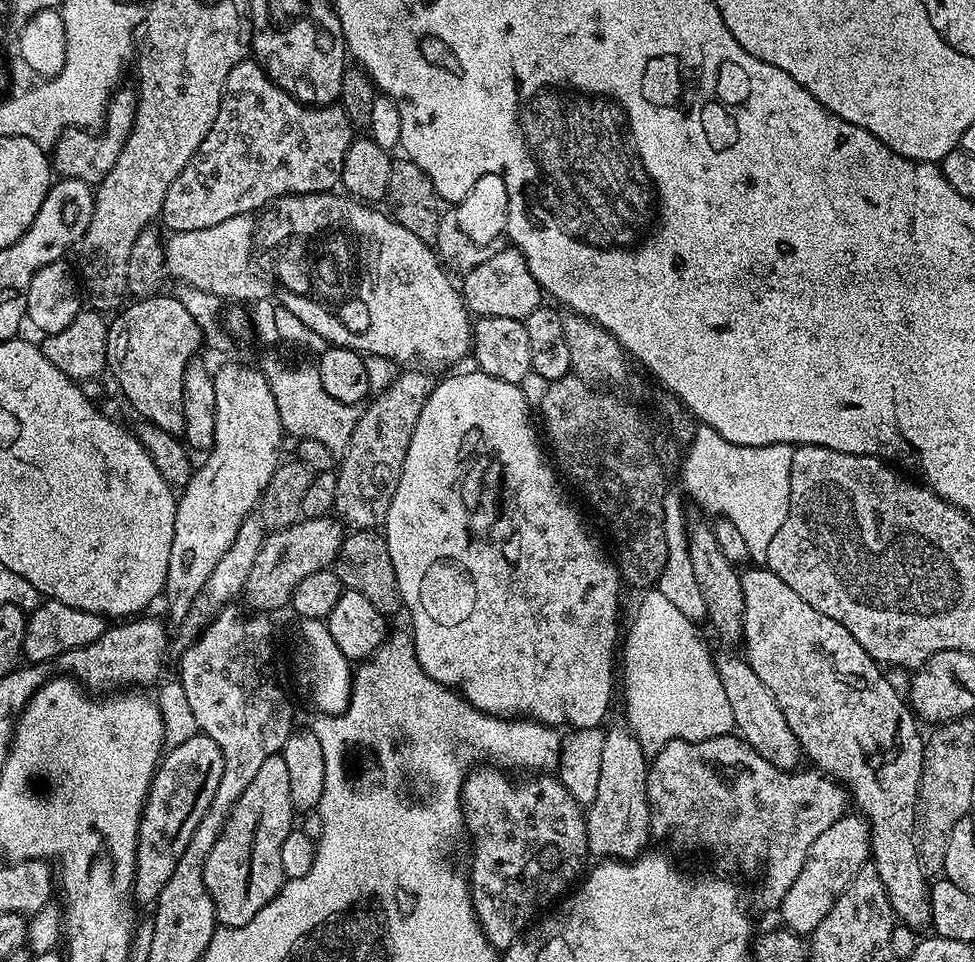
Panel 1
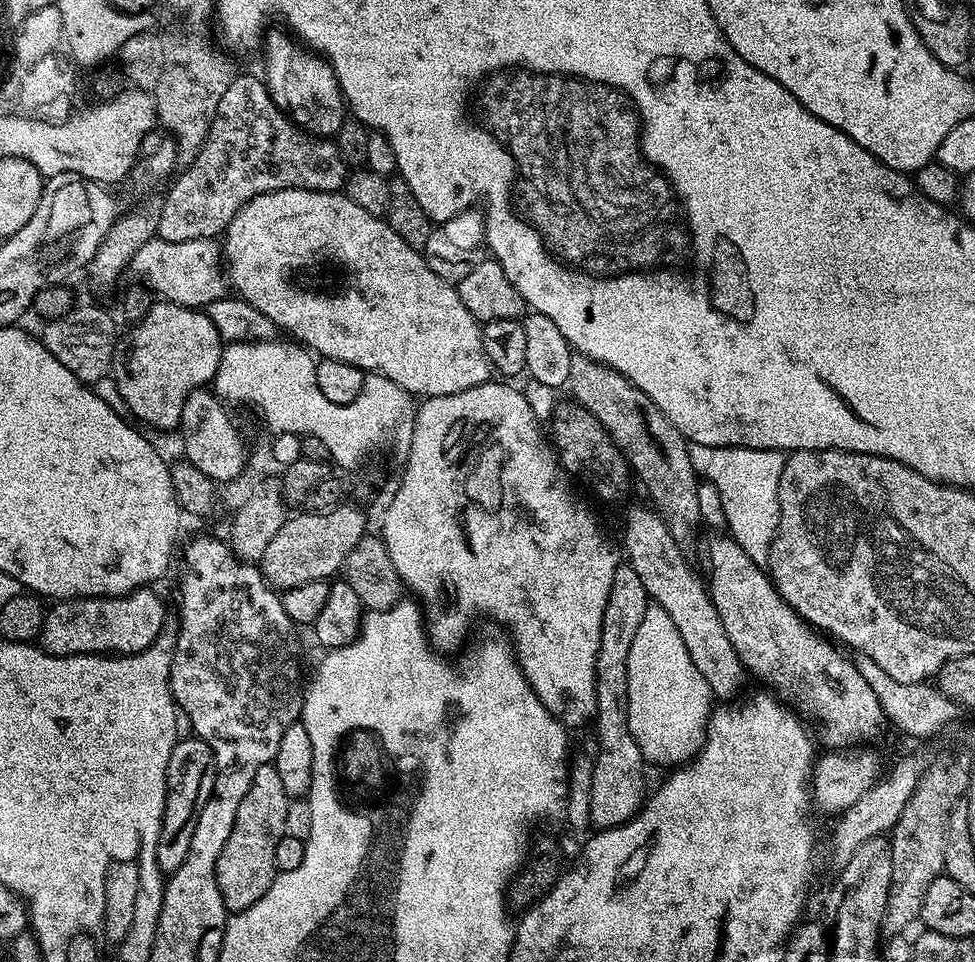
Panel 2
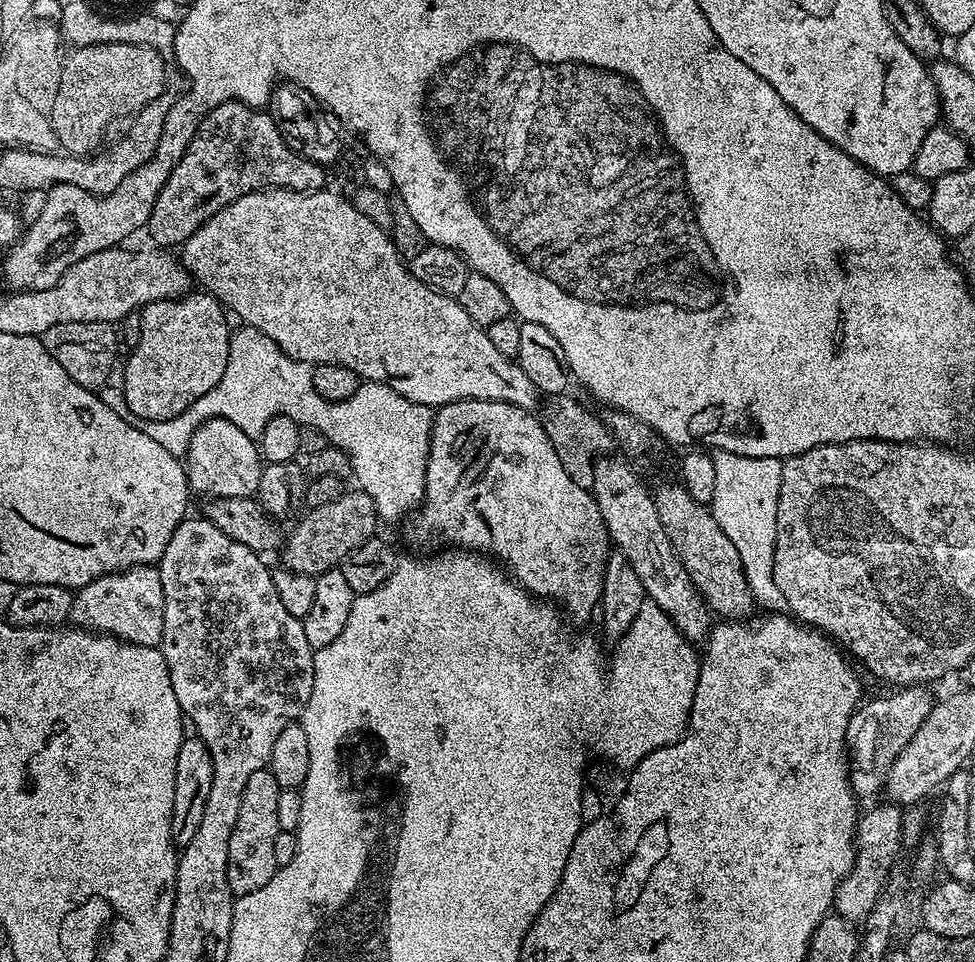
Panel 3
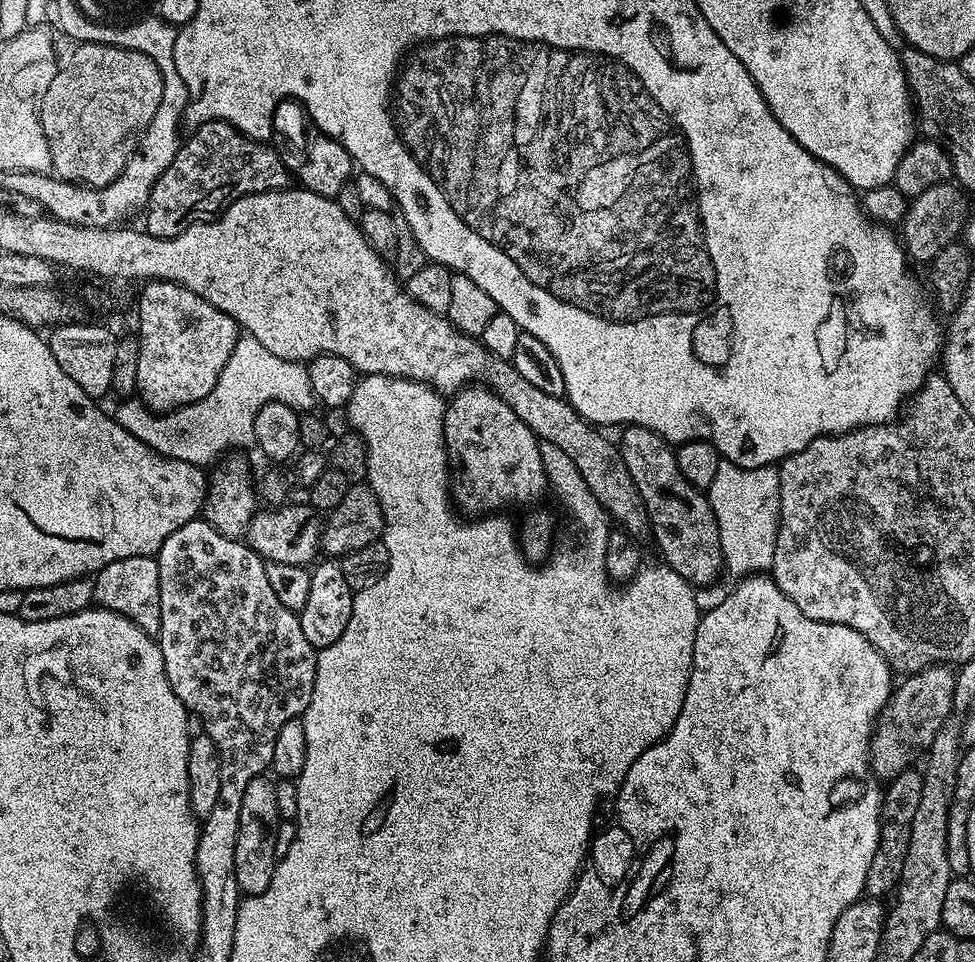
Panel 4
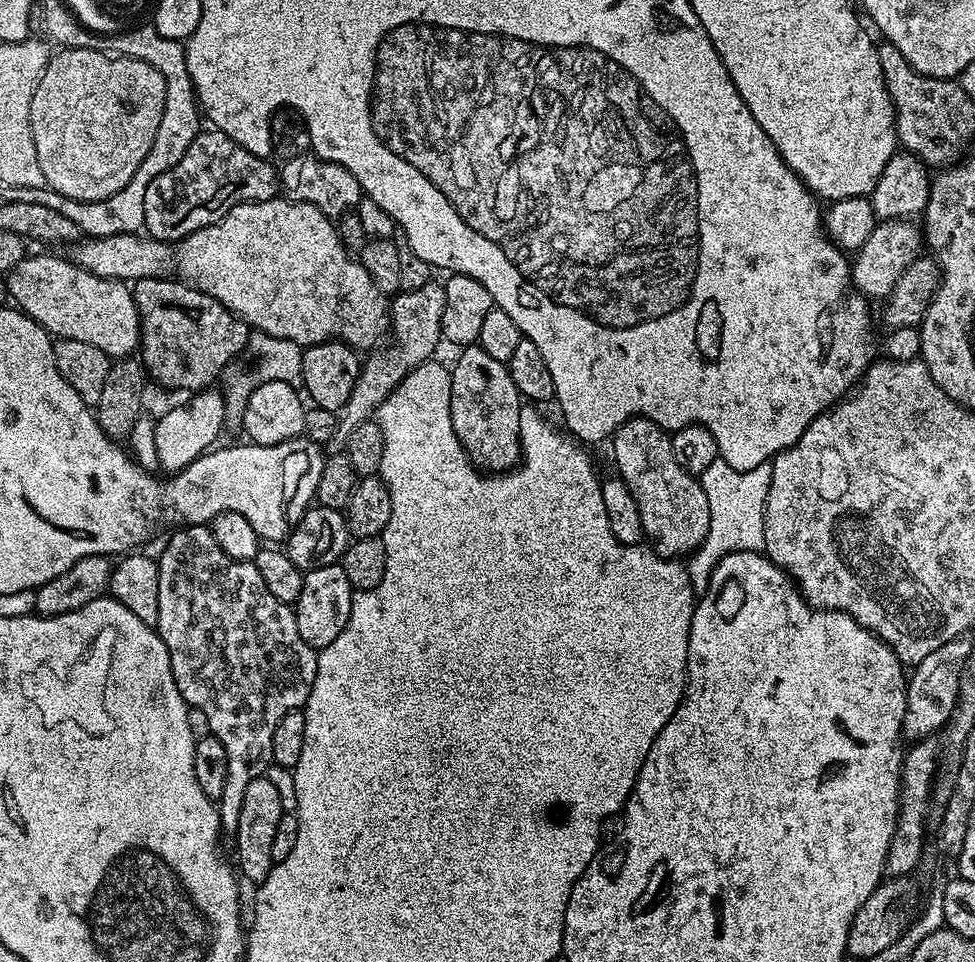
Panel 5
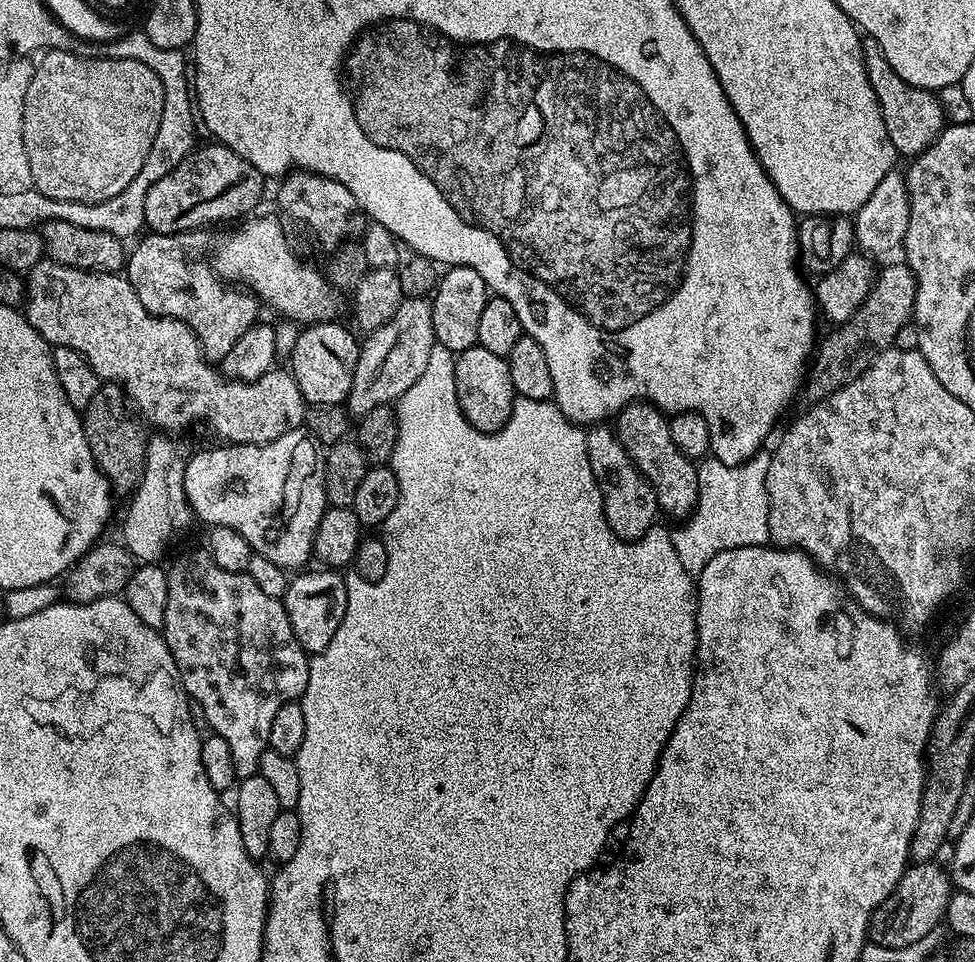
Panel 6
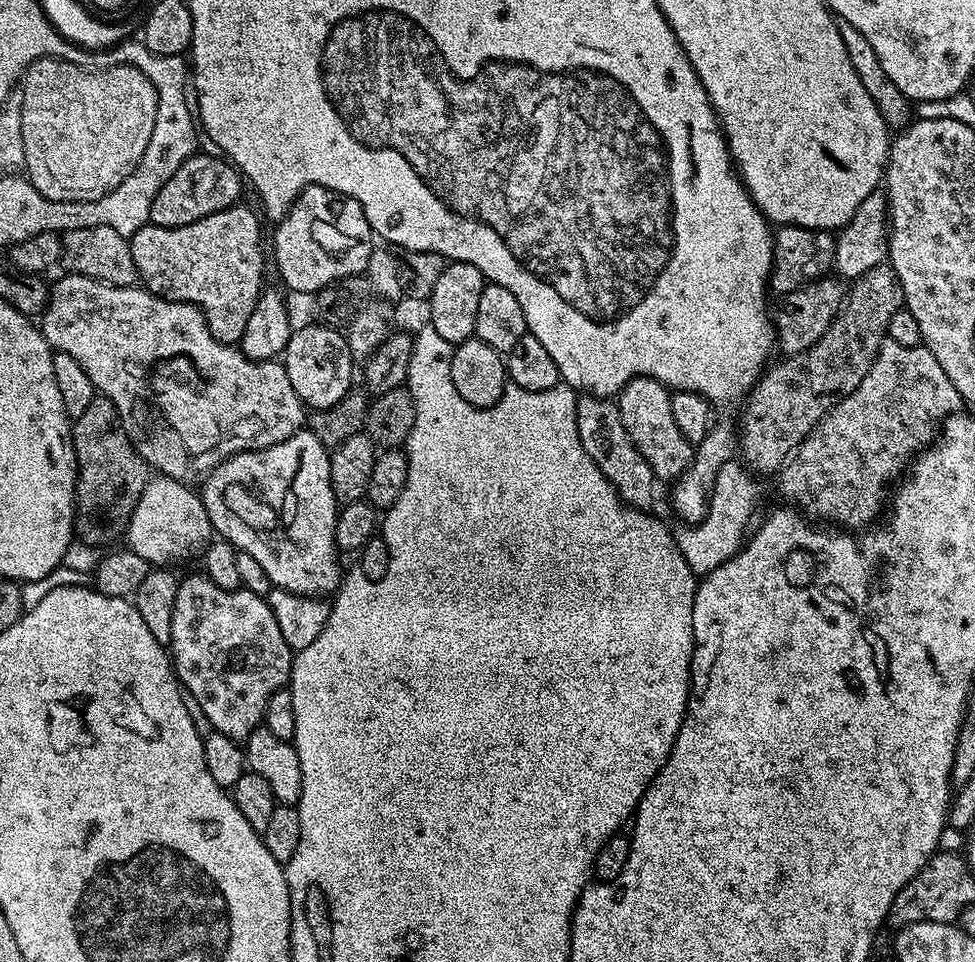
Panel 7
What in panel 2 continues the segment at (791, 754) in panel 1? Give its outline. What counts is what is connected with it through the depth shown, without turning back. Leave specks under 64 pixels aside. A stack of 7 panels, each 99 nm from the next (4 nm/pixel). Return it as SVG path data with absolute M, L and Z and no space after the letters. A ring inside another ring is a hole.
M648 506L629 510L624 520L624 548L628 551L627 563L638 573L638 578L642 578L649 601L666 610L674 626L678 626L678 634L682 634L682 642L686 642L686 654L690 654L690 662L698 666L698 674L706 678L713 697L732 698L728 696L734 695L744 684L746 669L734 646L730 646L730 638L726 638L722 618L718 618L718 610L705 581L696 577L695 570L684 557L687 556L685 549L674 542L659 512Z

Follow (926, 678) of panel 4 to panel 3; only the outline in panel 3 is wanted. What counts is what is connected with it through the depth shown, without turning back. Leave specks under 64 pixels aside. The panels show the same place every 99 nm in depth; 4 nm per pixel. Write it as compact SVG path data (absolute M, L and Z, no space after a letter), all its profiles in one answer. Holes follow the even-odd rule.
M900 686L889 696L880 696L877 700L861 703L853 712L848 723L848 743L850 749L850 767L848 780L857 797L872 796L875 792L883 793L888 783L890 768L894 760L918 734L918 726L926 722L932 712L934 696L924 686Z

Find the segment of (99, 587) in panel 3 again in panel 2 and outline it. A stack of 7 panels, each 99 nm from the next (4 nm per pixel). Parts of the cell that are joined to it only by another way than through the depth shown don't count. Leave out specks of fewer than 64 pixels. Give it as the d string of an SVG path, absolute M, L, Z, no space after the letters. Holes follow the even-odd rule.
M146 587L124 596L77 596L75 600L55 601L45 611L39 647L55 656L131 654L151 648L166 619L164 604L152 591L156 590Z

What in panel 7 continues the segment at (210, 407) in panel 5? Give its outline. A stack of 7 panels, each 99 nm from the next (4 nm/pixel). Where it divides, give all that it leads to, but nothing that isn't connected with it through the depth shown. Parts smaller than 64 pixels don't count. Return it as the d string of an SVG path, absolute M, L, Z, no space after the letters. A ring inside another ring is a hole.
M155 475L149 479L135 507L134 514L128 523L126 533L127 547L140 558L145 558L150 566L168 566L170 562L182 560L194 554L199 555L206 548L213 537L212 523L206 513L205 504L199 493L190 489L187 483L170 479L169 476Z

